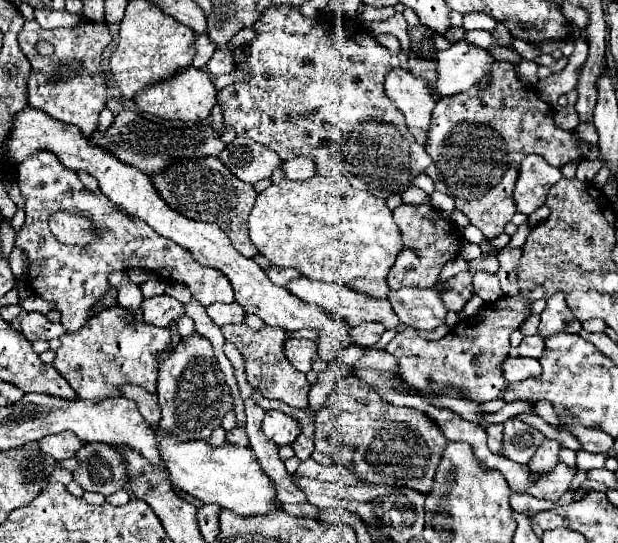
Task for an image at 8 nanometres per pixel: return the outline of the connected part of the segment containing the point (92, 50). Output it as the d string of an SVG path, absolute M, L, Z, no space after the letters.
M26 21L18 35L18 43L32 63L32 73L28 77L28 105L62 123L76 125L84 137L90 137L96 131L100 111L106 105L106 81L102 77L100 59L110 39L112 37L104 23L88 21L74 31L48 31L42 29L38 21Z

